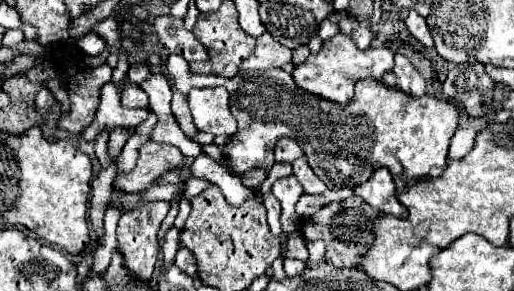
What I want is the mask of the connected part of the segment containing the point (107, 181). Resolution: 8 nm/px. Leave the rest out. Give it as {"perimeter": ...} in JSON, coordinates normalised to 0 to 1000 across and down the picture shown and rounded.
{"perimeter":[[[224,567],[196,581],[189,608],[181,615],[181,656],[177,656],[177,718],[173,718],[173,759],[189,801],[189,835],[200,821],[200,732],[216,684],[220,656],[220,615],[224,615]]]}

